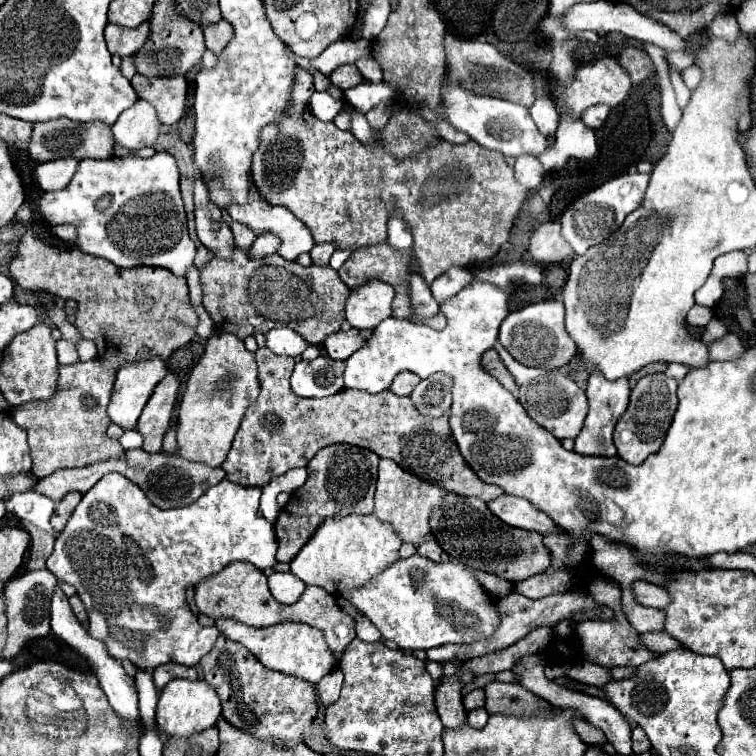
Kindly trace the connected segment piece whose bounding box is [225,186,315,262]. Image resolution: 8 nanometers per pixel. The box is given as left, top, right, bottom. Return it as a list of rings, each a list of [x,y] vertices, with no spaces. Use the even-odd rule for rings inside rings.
[[[251,186],[249,190],[249,200],[247,204],[231,204],[229,208],[225,208],[229,212],[229,216],[241,224],[245,224],[247,228],[251,228],[255,234],[275,234],[281,238],[281,246],[279,246],[279,254],[285,258],[285,260],[297,260],[299,254],[303,252],[309,252],[313,246],[315,246],[315,240],[313,240],[313,234],[311,230],[299,220],[295,218],[293,212],[289,212],[287,208],[283,206],[271,206],[267,200],[263,200],[263,196],[259,194],[259,190],[255,190],[255,186]]]

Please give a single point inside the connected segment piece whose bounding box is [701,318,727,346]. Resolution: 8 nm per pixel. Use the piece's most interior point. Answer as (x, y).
(715, 329)

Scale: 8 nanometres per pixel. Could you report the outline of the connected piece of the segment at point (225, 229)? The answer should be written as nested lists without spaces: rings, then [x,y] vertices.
[[[213,202],[195,206],[195,222],[199,242],[205,244],[219,258],[231,258],[231,250],[235,248],[233,232],[223,220],[223,212]]]

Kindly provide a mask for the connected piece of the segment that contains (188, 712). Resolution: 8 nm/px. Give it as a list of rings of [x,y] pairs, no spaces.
[[[171,680],[159,696],[157,704],[157,724],[167,736],[175,738],[189,738],[195,732],[207,730],[215,726],[217,718],[221,716],[221,702],[215,690],[205,680]]]

